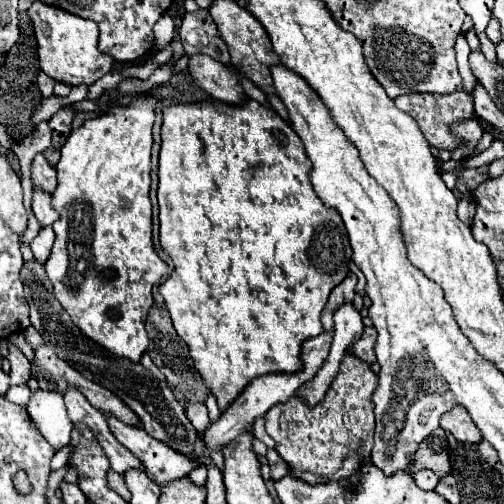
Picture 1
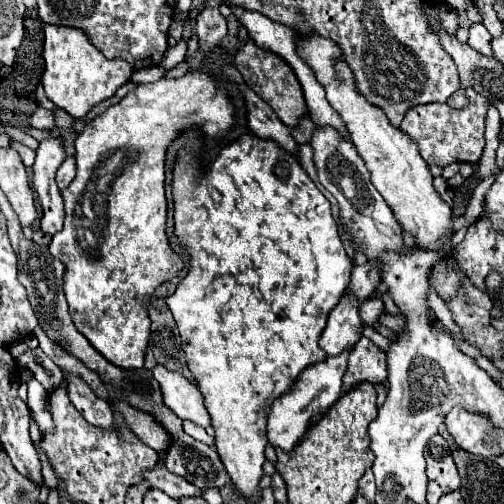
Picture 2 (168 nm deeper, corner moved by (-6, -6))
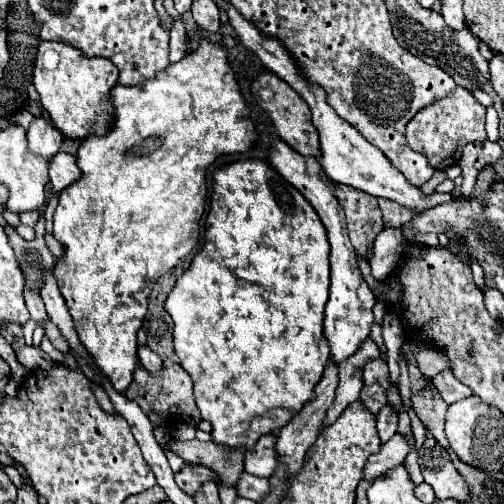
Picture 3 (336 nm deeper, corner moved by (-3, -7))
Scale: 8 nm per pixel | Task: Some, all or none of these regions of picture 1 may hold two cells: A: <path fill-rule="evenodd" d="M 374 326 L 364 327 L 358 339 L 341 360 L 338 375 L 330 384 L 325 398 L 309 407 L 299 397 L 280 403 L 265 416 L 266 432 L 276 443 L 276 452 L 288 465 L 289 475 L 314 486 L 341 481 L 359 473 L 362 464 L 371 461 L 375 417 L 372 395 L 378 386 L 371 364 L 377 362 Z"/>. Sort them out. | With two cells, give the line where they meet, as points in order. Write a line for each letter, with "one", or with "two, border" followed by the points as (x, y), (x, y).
A: two, border (349, 350), (359, 358), (369, 365)

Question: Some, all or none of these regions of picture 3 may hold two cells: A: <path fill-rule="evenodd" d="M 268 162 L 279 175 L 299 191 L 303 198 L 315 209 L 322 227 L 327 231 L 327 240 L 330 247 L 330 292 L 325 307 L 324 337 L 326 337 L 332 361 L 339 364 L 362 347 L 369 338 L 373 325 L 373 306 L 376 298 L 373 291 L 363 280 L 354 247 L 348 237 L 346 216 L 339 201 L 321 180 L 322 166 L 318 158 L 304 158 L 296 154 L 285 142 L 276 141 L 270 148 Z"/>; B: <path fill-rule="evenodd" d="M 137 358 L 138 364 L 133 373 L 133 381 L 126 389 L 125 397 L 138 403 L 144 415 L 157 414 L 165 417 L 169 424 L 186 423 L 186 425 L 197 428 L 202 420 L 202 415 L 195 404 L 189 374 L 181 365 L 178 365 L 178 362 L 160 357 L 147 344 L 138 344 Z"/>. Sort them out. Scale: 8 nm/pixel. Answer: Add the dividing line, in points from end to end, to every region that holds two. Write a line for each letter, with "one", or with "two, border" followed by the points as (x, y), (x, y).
A: one
B: two, border (162, 358), (162, 365), (154, 372), (150, 372), (138, 364)

